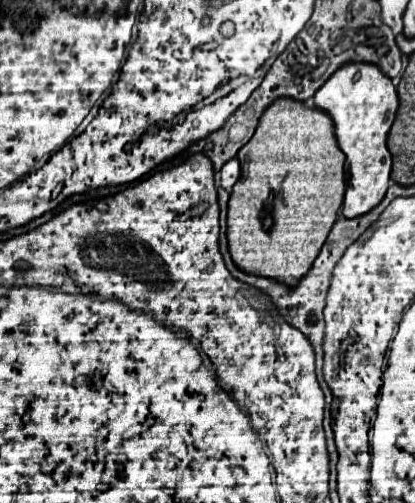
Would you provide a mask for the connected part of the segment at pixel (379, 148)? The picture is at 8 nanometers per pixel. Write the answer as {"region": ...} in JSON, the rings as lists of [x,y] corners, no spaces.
{"region":[[[350,63],[340,67],[322,85],[322,89],[318,89],[314,95],[314,107],[330,115],[338,147],[346,155],[346,197],[342,215],[346,215],[346,219],[360,217],[384,199],[390,185],[392,157],[386,147],[386,137],[398,109],[396,87],[392,85],[390,77],[386,77],[376,65]]]}

